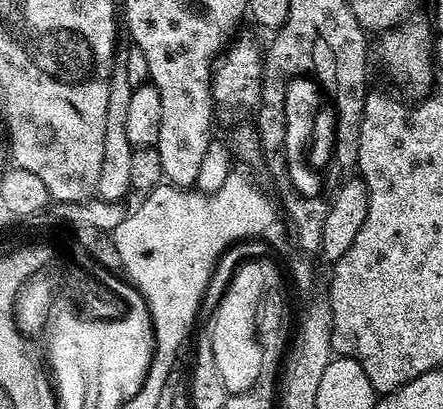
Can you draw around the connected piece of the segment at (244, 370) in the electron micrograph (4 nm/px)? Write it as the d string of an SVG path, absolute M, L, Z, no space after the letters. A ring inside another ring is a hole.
M242 263L228 282L213 319L209 321L208 338L212 342L212 354L216 357L216 366L220 369L220 378L224 378L227 393L248 390L248 386L260 378L262 347L258 344L258 317L265 291L265 274L260 263Z

